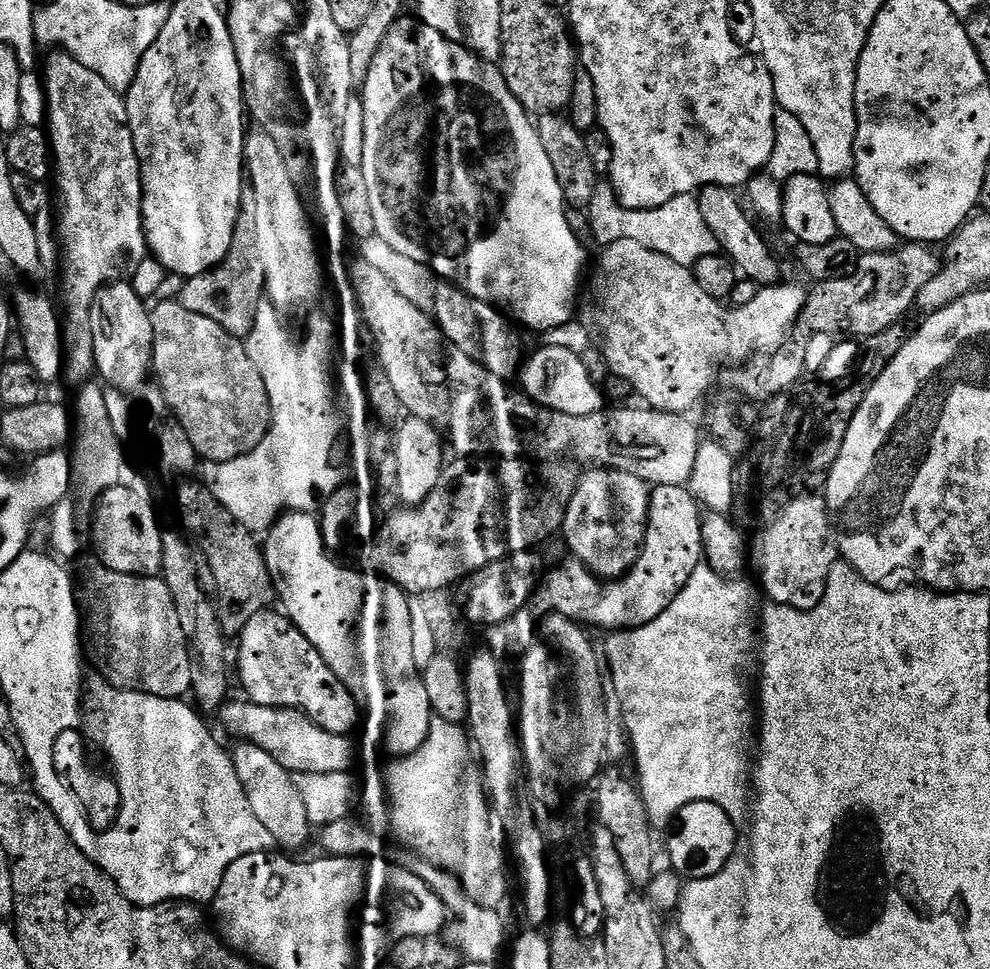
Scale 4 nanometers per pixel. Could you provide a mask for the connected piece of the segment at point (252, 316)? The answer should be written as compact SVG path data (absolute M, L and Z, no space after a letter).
M245 190L240 199L238 222L234 226L234 238L226 258L206 274L187 277L183 281L184 289L178 293L180 304L186 306L186 310L194 310L194 314L202 314L202 318L214 318L222 330L241 338L247 338L250 330L254 330L256 315L266 296L264 272L258 256L256 213L254 194Z

